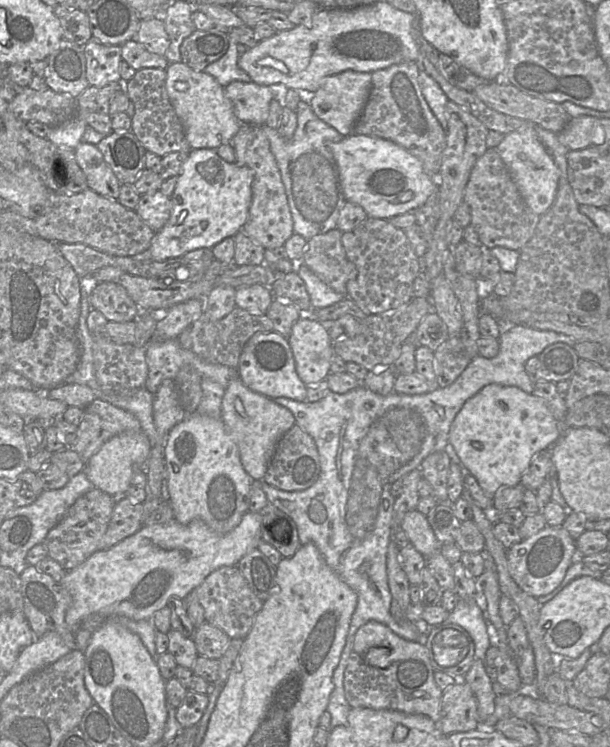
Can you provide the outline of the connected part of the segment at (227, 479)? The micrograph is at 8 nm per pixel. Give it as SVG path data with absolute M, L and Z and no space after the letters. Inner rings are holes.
M189 414L168 432L164 460L170 504L179 523L188 524L200 519L215 532L226 534L249 511L250 488L254 479L243 468L238 446L221 418Z

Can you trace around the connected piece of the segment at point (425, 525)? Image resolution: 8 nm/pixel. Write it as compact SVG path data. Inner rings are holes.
M417 510L407 512L399 527L410 543L426 558L441 551L441 544L435 537L427 517Z

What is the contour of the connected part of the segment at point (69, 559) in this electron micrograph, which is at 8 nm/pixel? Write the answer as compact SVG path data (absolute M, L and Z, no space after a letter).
M96 488L79 497L42 542L47 548L48 557L57 561L66 571L70 571L87 560L94 552L102 550L102 539L114 506L115 499Z

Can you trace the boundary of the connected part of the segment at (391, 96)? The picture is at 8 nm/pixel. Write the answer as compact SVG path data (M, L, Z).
M414 61L373 72L369 98L352 134L377 137L399 145L421 161L429 176L437 179L446 143L445 131L421 92L419 73L419 66Z

